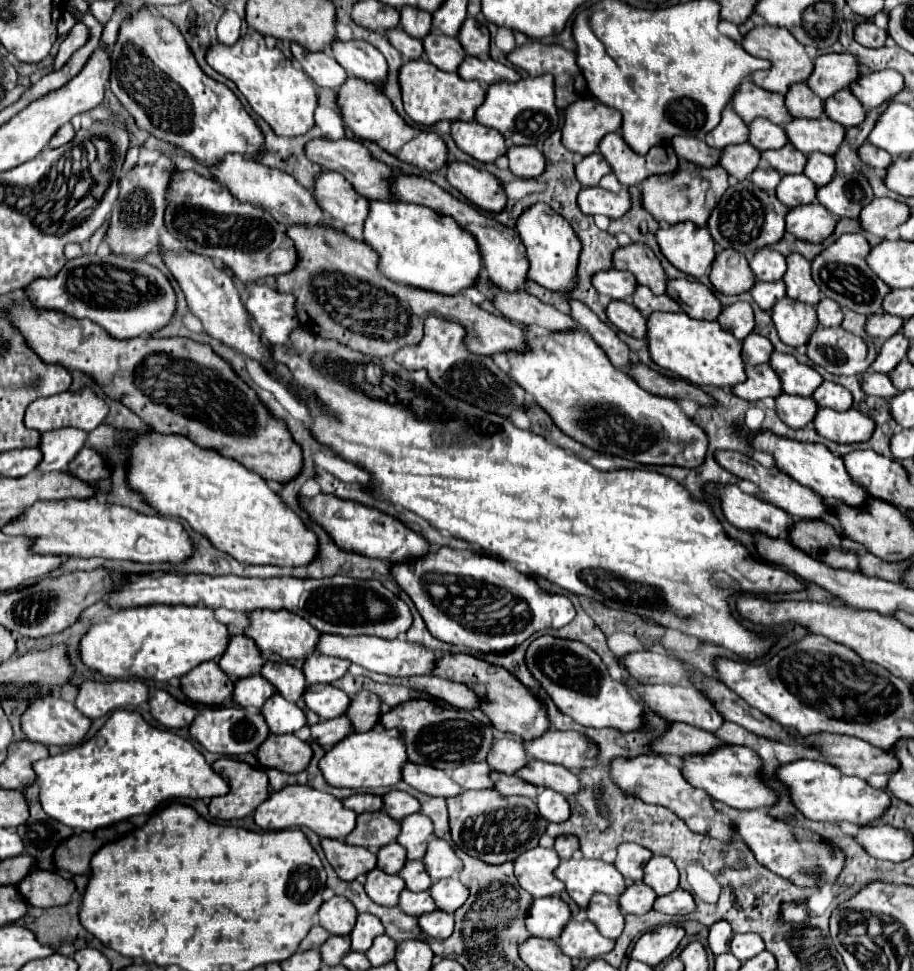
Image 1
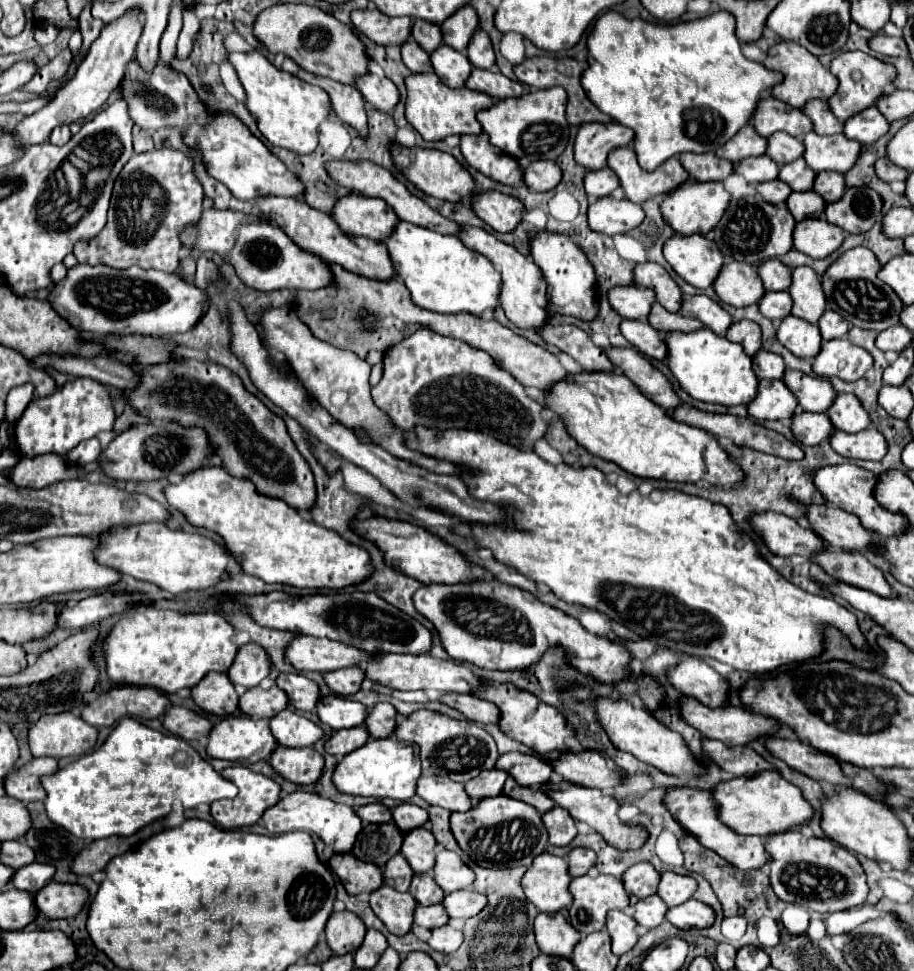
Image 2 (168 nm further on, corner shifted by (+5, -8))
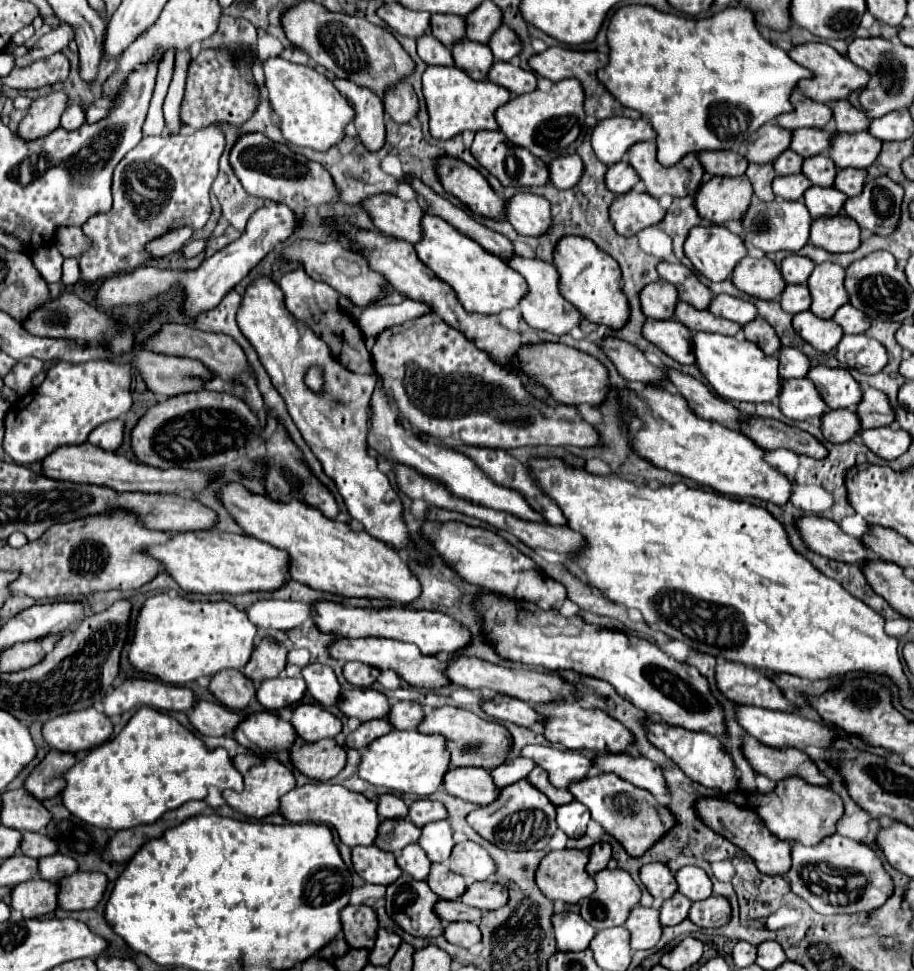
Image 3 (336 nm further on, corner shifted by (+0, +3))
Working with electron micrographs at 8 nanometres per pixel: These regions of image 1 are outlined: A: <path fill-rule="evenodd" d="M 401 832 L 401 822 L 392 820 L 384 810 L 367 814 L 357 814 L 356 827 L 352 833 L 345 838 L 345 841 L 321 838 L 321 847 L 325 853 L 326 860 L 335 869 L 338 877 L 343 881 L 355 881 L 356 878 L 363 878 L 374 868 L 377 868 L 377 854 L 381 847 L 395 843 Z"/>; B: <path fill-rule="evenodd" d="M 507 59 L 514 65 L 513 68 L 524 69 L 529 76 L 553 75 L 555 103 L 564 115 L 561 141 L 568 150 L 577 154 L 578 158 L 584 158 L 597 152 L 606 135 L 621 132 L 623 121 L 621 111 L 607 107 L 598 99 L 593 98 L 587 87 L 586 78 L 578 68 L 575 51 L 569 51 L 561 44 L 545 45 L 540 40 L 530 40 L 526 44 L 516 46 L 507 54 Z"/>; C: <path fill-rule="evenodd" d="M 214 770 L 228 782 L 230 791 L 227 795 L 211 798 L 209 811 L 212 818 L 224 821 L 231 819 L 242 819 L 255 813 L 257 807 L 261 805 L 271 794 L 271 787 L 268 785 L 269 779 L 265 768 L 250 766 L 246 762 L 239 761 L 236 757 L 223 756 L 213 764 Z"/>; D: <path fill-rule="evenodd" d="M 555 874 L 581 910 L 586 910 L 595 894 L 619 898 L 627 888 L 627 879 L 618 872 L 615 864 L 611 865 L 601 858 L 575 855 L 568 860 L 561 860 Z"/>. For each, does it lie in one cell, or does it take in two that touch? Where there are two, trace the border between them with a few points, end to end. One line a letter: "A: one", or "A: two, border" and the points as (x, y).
A: two, border (344, 841), (348, 844), (370, 849), (375, 853)
B: two, border (592, 98), (586, 97), (574, 101), (563, 113)
C: one
D: one

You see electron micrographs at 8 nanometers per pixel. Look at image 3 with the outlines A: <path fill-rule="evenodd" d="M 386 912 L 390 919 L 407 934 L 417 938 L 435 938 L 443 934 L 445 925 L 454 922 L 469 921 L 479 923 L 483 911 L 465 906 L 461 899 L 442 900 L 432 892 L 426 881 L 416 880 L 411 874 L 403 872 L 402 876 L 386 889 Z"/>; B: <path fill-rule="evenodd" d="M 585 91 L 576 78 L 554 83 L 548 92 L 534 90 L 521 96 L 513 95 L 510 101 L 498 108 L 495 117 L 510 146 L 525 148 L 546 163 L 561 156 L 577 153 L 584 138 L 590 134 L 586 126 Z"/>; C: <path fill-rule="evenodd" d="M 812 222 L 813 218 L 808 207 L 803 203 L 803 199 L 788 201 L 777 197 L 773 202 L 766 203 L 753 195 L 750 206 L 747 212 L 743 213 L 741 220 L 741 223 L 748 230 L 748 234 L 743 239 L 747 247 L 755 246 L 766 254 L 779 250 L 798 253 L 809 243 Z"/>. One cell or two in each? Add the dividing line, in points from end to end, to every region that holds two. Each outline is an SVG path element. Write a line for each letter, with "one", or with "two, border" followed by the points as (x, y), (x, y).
A: two, border (438, 898), (434, 905), (434, 910), (445, 924)
B: one
C: one

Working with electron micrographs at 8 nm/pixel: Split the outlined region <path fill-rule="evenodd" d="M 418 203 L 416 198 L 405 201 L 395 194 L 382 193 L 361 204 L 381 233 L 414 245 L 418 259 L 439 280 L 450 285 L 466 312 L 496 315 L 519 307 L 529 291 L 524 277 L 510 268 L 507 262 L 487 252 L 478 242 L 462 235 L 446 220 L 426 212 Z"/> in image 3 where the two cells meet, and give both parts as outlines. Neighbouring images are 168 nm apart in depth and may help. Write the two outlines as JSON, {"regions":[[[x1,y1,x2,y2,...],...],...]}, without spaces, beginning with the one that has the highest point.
{"regions":[[[382,193,361,204,381,233,415,245,422,240,422,220,426,213,418,203,416,198,405,201,395,194]],[[426,212,423,217,422,229,422,240,414,245,418,259,426,265,427,268,430,268,439,280,450,285,451,291,455,293,459,303,462,304,466,312,496,315,500,314,503,310,519,307,522,298,524,298,527,291,529,291,528,284,526,284,526,280,524,280,524,277,520,273,508,266,507,262,501,260,498,256,494,256,494,254,490,254,490,252,482,248,478,242,468,238,466,235,462,235,460,231,456,230,451,224,446,223,446,220,430,214,430,212]]]}

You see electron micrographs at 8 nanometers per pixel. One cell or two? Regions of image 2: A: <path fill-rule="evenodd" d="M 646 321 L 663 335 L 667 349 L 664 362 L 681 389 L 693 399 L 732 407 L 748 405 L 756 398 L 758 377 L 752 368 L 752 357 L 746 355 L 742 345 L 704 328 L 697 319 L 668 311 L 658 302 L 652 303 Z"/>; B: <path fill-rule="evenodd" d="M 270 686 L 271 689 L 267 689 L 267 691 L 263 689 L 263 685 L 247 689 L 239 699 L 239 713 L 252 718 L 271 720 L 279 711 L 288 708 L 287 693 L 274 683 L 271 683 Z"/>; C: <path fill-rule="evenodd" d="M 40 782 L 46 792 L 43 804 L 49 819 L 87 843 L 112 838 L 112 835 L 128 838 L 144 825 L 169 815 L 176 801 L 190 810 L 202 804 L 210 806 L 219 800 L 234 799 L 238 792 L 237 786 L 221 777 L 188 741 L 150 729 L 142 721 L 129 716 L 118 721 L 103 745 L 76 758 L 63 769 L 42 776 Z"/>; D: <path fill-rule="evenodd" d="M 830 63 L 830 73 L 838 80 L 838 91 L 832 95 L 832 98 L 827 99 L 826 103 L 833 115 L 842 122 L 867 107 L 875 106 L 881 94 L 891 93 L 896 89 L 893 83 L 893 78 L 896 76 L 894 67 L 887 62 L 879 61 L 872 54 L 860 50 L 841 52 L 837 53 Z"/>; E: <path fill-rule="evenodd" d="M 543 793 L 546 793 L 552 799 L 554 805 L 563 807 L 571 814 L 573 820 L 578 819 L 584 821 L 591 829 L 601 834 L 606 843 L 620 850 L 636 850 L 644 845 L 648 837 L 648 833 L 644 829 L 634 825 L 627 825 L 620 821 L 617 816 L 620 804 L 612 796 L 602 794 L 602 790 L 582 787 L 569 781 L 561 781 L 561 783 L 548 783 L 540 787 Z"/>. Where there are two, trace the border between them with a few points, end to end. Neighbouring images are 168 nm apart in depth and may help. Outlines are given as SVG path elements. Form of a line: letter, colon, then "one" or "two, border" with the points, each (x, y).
A: two, border (703, 328), (696, 328), (686, 332), (671, 330), (665, 331), (662, 334)
B: one
C: one
D: one
E: one

